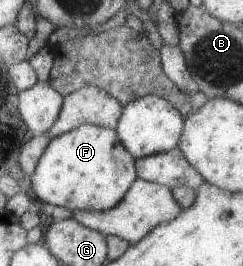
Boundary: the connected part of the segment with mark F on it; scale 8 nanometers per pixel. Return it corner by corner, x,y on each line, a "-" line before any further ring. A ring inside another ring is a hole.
83,124
50,138
31,176
31,187
43,204
102,212
115,207
137,178
136,159
121,143
116,130

